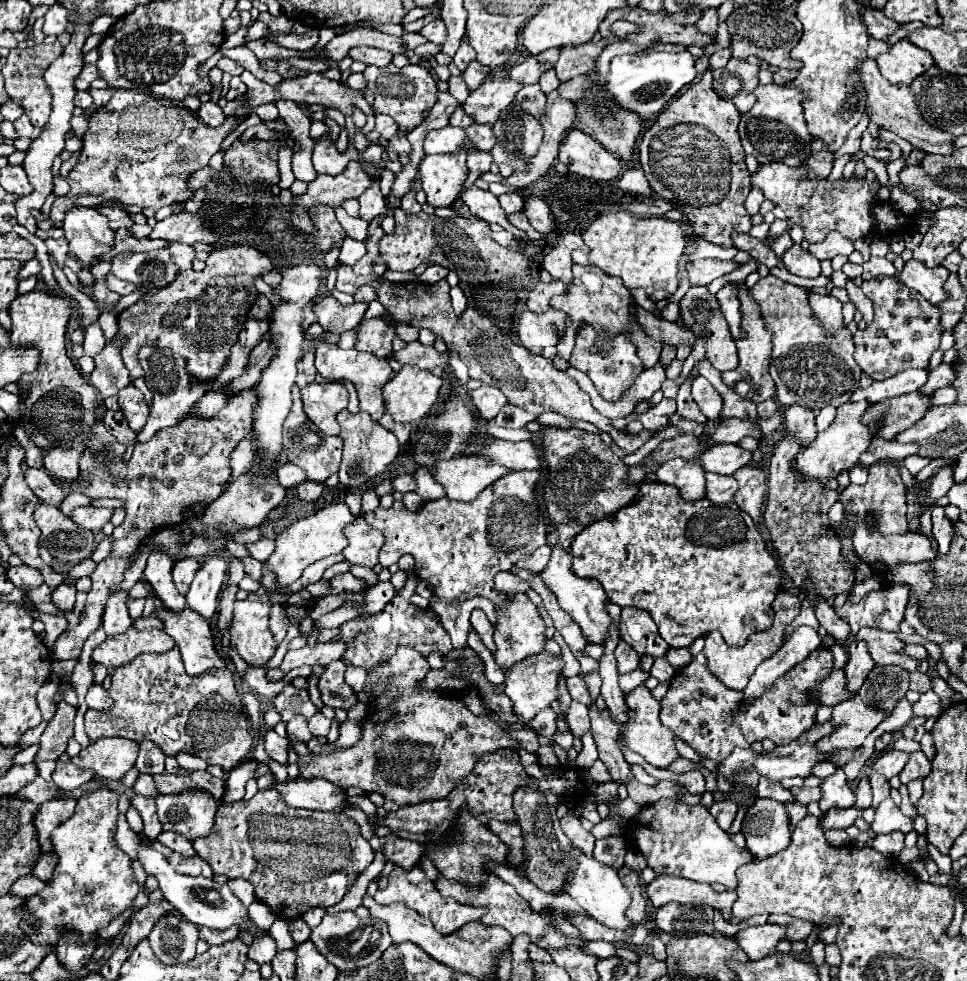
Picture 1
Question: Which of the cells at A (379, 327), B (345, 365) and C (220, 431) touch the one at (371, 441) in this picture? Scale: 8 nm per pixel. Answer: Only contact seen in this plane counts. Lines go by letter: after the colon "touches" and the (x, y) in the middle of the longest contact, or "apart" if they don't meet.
A: apart
B: touches (369, 414)
C: apart

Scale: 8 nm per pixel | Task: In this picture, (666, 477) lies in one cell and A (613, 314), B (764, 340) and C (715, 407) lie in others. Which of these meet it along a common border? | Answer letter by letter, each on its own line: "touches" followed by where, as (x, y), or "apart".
A: apart
B: apart
C: apart

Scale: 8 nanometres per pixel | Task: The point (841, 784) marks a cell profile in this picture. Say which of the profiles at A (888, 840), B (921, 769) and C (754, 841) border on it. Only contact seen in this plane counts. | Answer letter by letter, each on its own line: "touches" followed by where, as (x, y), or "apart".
A: apart
B: apart
C: apart

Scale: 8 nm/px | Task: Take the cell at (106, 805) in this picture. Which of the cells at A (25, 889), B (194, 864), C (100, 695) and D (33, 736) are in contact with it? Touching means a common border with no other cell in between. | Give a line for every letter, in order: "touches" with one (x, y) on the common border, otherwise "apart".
A: touches (38, 892)
B: apart
C: apart
D: apart

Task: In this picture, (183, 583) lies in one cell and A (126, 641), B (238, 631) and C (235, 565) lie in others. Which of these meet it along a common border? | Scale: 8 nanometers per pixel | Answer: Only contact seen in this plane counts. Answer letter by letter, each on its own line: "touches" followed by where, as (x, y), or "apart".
A: apart
B: apart
C: apart

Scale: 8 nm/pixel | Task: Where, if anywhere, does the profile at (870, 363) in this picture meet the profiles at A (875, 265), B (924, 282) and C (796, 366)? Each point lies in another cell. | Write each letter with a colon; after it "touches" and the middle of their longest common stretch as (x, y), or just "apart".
A: touches (880, 275)
B: touches (916, 292)
C: touches (853, 355)

